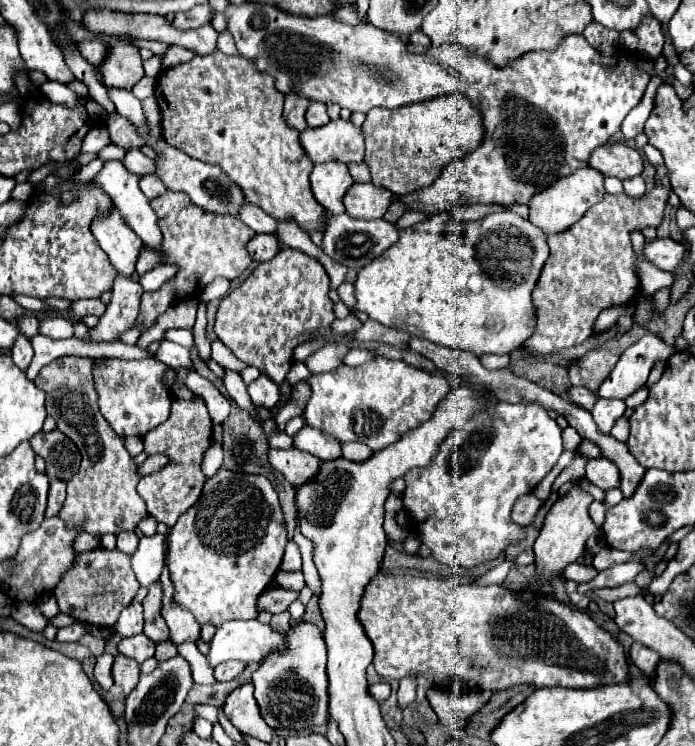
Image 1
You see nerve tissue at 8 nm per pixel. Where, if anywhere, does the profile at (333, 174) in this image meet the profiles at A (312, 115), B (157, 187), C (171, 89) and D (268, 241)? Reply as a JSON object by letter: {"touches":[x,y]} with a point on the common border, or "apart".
{"A":"apart","B":"apart","C":{"touches":[312,191]},"D":"apart"}

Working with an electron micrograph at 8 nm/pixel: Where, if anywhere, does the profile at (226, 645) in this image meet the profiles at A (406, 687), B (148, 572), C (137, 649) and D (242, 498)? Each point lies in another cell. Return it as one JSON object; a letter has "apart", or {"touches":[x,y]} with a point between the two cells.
{"A":"apart","B":"apart","C":"apart","D":{"touches":[236,619]}}

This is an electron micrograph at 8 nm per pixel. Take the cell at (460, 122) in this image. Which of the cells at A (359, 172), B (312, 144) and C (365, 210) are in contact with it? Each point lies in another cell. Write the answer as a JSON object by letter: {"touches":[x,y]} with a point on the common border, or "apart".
{"A":{"touches":[369,170]},"B":{"touches":[363,143]},"C":{"touches":[382,187]}}

